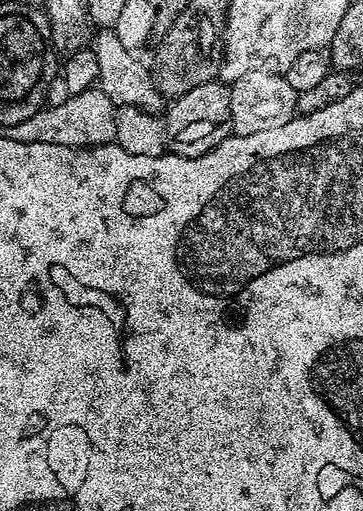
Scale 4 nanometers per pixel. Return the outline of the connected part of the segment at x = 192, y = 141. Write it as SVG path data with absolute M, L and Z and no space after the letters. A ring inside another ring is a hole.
M217 79L204 86L195 86L188 94L177 97L174 104L165 109L166 146L175 156L202 156L208 150L224 142L232 134L232 110L230 90ZM170 108L170 109L169 109Z

